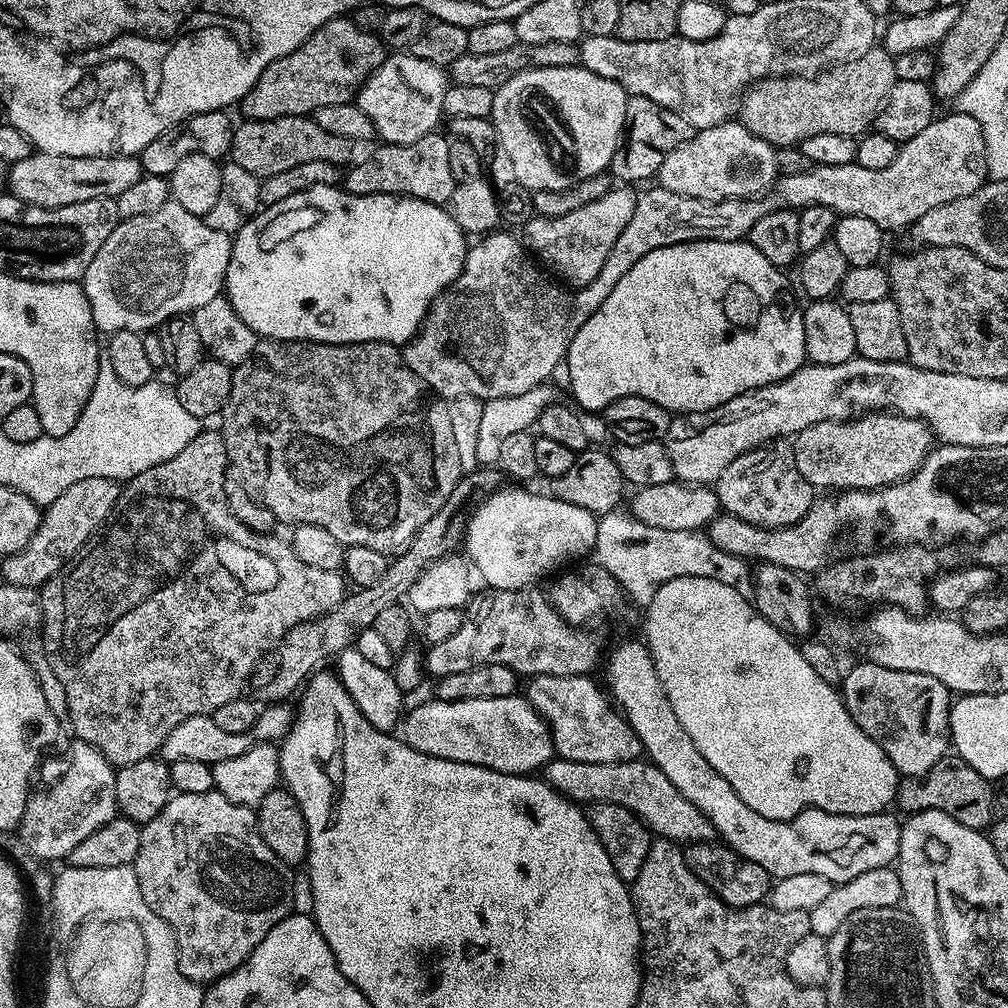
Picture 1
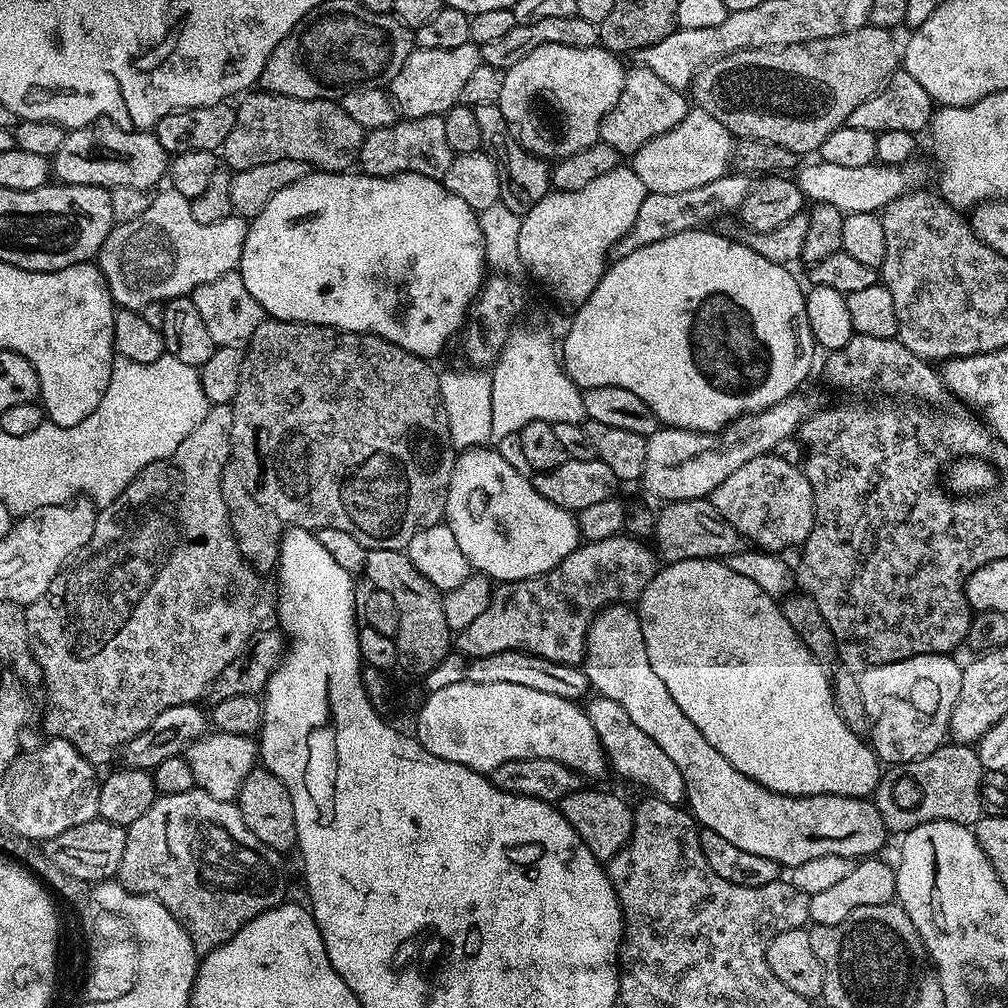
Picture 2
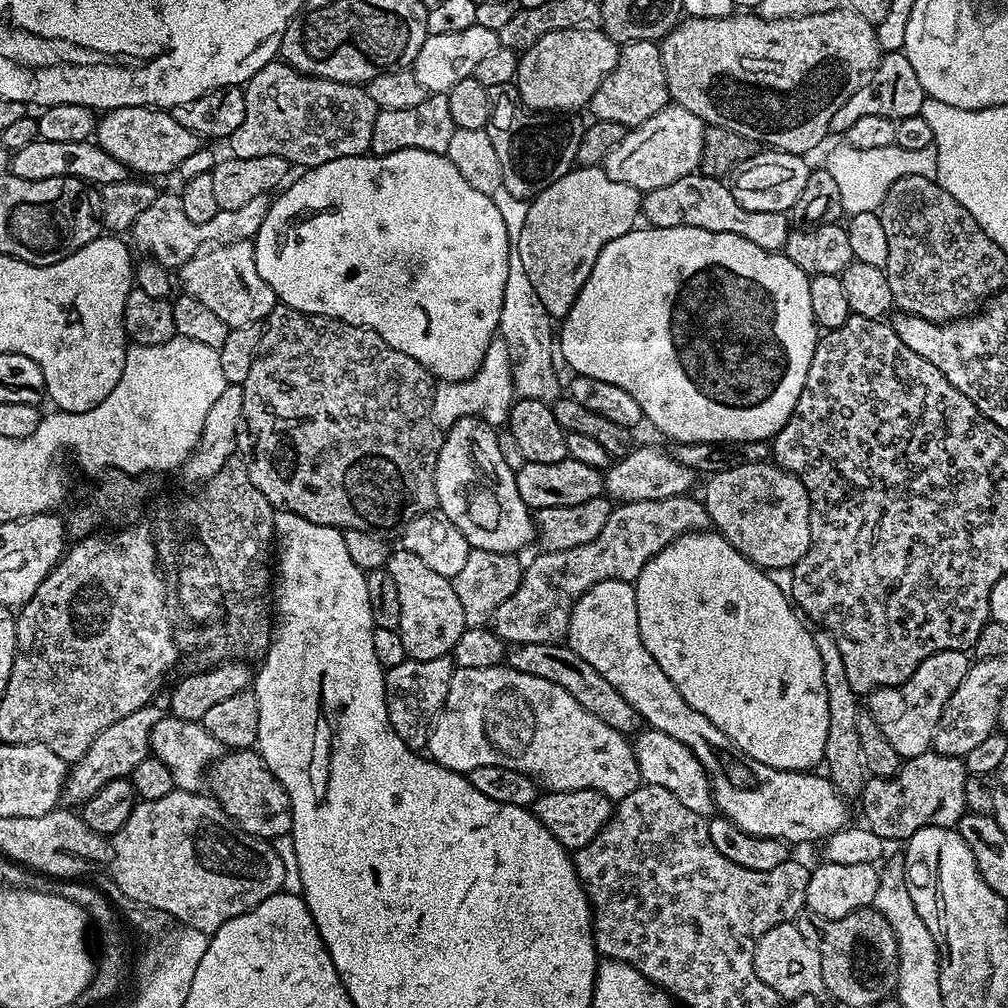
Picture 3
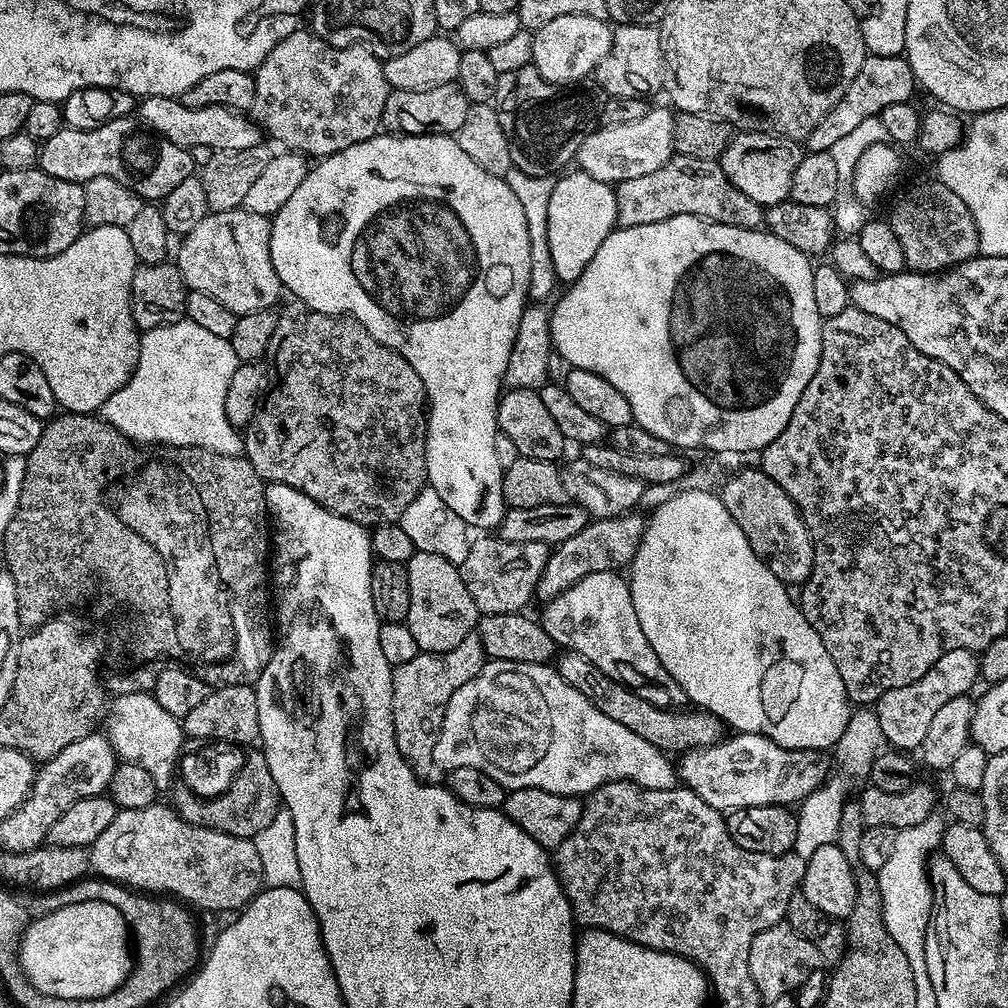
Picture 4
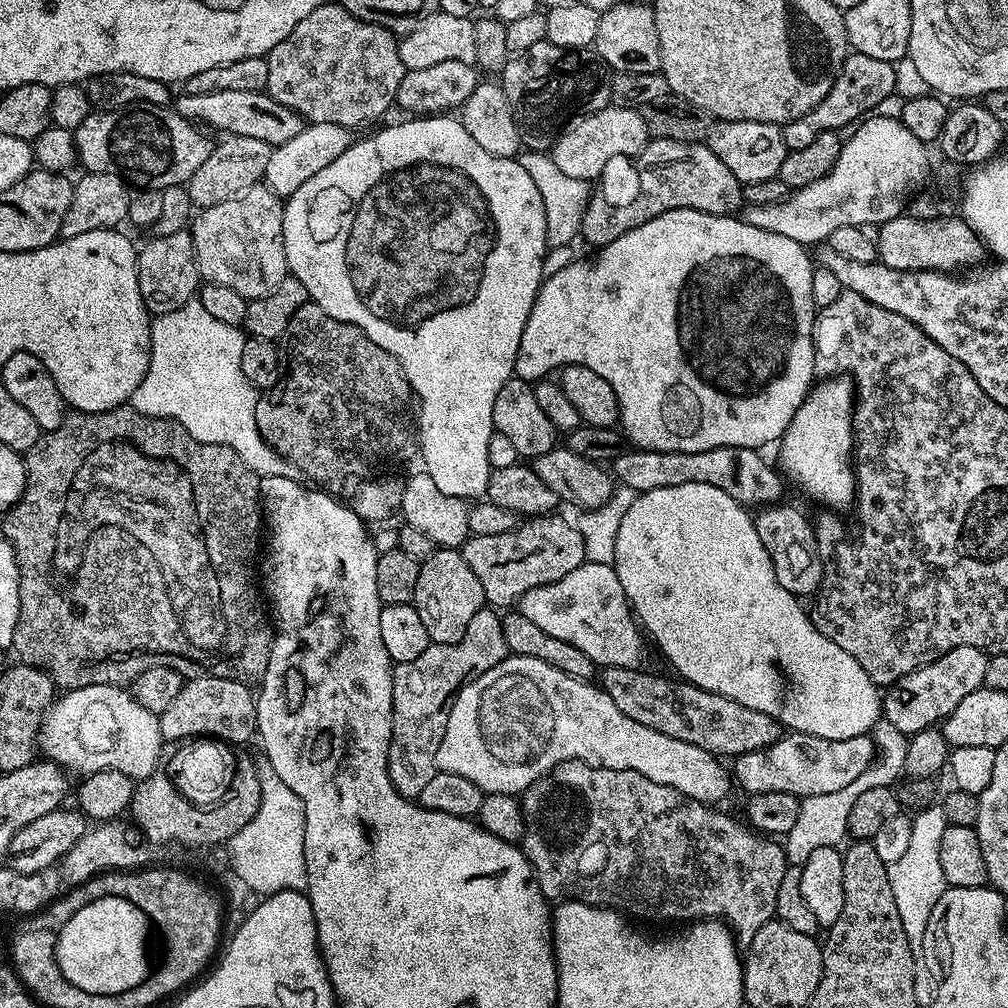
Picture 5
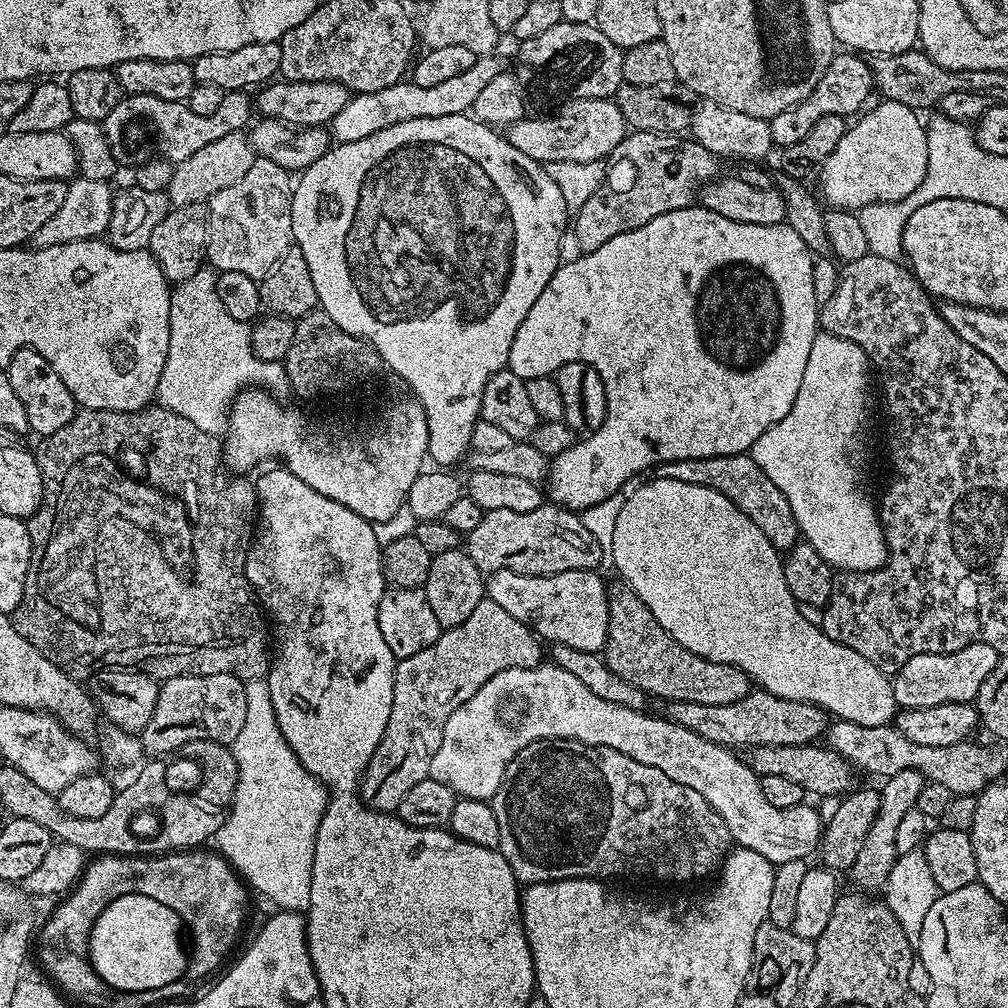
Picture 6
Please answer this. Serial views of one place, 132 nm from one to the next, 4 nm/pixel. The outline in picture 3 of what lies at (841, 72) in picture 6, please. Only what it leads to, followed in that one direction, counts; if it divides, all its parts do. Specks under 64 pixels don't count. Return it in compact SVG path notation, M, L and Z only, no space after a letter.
M903 51L885 52L881 55L880 64L870 78L870 82L866 82L866 86L854 90L854 94L850 94L850 98L846 98L846 102L840 107L838 114L834 114L828 127L829 133L845 134L858 118L867 115L888 116L892 121L919 116L925 98L922 82L918 82L918 74L914 74L914 66L910 66Z

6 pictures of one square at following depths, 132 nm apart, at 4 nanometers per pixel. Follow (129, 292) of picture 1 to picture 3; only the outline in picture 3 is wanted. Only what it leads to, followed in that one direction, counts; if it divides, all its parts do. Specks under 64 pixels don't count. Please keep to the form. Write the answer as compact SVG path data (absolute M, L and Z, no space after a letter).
M161 191L154 202L150 202L147 210L142 210L138 218L133 222L130 229L131 243L141 248L145 252L145 257L151 258L161 267L167 270L179 269L184 261L195 256L201 246L233 244L239 240L252 240L256 232L262 226L262 222L268 213L270 200L267 195L258 198L250 198L246 206L238 210L218 211L210 222L205 224L195 224L182 214L180 197L175 191Z

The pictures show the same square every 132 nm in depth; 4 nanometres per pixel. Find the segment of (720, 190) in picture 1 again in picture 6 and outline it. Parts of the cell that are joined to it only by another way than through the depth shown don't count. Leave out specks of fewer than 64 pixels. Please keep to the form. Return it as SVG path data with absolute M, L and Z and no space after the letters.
M615 99L570 100L557 108L560 109L553 116L529 115L507 125L508 141L522 150L522 154L541 162L594 162L611 157L613 150L626 138L622 110L618 110Z

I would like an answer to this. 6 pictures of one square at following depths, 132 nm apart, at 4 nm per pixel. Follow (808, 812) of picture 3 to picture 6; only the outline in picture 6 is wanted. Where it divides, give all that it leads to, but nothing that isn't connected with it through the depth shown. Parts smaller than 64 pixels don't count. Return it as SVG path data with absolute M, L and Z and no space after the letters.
M514 570L487 573L487 599L498 602L502 610L514 614L518 622L528 625L541 641L549 645L562 643L575 650L603 653L608 640L608 588L599 571L566 570L562 574L535 576L514 574Z

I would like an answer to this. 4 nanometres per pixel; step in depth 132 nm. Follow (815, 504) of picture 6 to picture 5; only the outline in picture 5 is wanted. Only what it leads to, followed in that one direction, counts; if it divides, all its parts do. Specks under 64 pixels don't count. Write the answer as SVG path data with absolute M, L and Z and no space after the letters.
M844 374L821 379L802 406L798 406L790 426L778 441L779 467L783 475L792 476L793 482L806 495L813 496L820 506L828 510L851 509L856 503L853 411L854 385L851 379Z

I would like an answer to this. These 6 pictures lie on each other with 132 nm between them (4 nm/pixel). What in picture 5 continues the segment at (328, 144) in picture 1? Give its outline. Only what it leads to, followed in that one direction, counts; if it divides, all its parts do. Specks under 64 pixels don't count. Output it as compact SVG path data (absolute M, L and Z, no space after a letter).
M326 2L322 6L318 6L314 10L314 14L306 14L306 18L302 18L302 22L298 22L298 26L294 26L294 30L290 30L290 34L286 34L286 38L282 38L282 42L278 42L278 46L274 46L274 50L268 53L266 59L270 66L270 78L266 89L268 95L273 96L278 102L282 102L282 106L290 106L295 112L299 112L309 124L330 122L331 124L357 126L356 124L362 123L363 120L376 120L379 116L386 115L388 107L391 109L395 105L398 85L402 82L406 71L400 57L400 45L397 37L390 30L386 30L371 19L363 20L350 14L350 10L346 10L338 2Z

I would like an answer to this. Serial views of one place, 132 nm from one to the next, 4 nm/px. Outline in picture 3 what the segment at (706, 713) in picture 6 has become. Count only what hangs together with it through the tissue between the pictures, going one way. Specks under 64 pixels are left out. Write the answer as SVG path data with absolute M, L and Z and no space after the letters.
M534 642L515 645L507 653L506 664L514 670L522 670L522 674L534 674L534 678L546 678L546 682L562 686L562 690L566 690L566 694L570 694L570 698L574 698L578 706L590 710L594 718L602 718L602 722L606 722L606 726L614 730L625 734L641 731L642 721L638 710L634 710L634 706L630 706L630 702L626 702L626 698L622 698L622 694L618 694L618 690L614 690L614 686L610 686L610 682L606 682L606 678L602 678L602 674L598 674L598 670L594 670L590 662L586 662L586 658L574 654L574 650L567 643Z

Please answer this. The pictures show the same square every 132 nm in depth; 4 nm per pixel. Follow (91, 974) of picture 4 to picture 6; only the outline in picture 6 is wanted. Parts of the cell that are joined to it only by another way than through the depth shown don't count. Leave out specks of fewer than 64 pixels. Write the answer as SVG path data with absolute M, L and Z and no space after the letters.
M124 896L124 900L116 900L116 904L112 904L112 908L108 908L108 912L98 914L98 918L92 921L92 933L88 939L86 956L92 964L92 972L100 976L112 990L120 994L131 994L134 992L145 992L146 990L154 990L155 988L166 988L175 985L175 980L185 975L189 957L186 955L186 948L180 945L180 932L182 934L182 921L180 915L174 910L170 910L170 906L163 903L155 903L153 900L144 900L144 896Z

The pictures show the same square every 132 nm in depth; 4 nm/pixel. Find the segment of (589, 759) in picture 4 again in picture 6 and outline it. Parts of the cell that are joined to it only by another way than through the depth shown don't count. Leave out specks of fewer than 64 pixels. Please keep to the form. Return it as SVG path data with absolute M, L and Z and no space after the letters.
M541 662L537 668L511 668L502 670L502 674L494 674L486 686L474 694L450 718L442 734L442 746L438 746L438 754L430 762L429 777L442 786L450 786L457 797L466 800L491 801L492 795L500 789L502 778L506 774L506 766L523 748L536 744L540 740L577 740L583 744L592 744L596 748L613 748L626 754L634 762L642 762L642 766L654 766L654 770L662 770L666 778L674 778L674 782L682 782L682 786L690 786L690 790L698 790L706 802L724 819L731 839L737 845L758 850L762 858L766 858L773 866L804 860L817 851L822 819L819 811L805 802L798 806L779 808L773 806L762 794L760 777L748 763L740 760L735 751L725 748L723 744L715 744L702 734L694 734L694 730L686 730L686 726L678 726L673 720L660 716L648 716L647 711L626 710L626 706L614 706L614 702L605 702L598 698L588 687L584 686L572 674L560 669L553 662Z

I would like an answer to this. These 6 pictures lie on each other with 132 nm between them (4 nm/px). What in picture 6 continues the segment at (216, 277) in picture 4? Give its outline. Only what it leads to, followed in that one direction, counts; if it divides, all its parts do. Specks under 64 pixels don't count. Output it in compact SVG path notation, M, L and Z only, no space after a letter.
M263 158L253 159L250 170L226 190L218 190L206 201L208 233L206 260L217 273L246 274L257 282L274 270L274 266L293 247L292 189L289 169Z

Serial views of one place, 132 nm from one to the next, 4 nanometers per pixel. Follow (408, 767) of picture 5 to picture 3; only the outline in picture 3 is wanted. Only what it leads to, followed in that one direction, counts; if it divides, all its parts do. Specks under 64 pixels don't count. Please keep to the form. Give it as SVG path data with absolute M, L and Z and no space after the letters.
M451 655L429 660L407 659L385 671L384 697L390 726L394 726L394 734L398 734L398 738L402 738L402 742L406 742L406 746L413 750L427 749L428 735L432 732L432 726L446 702L453 671Z

